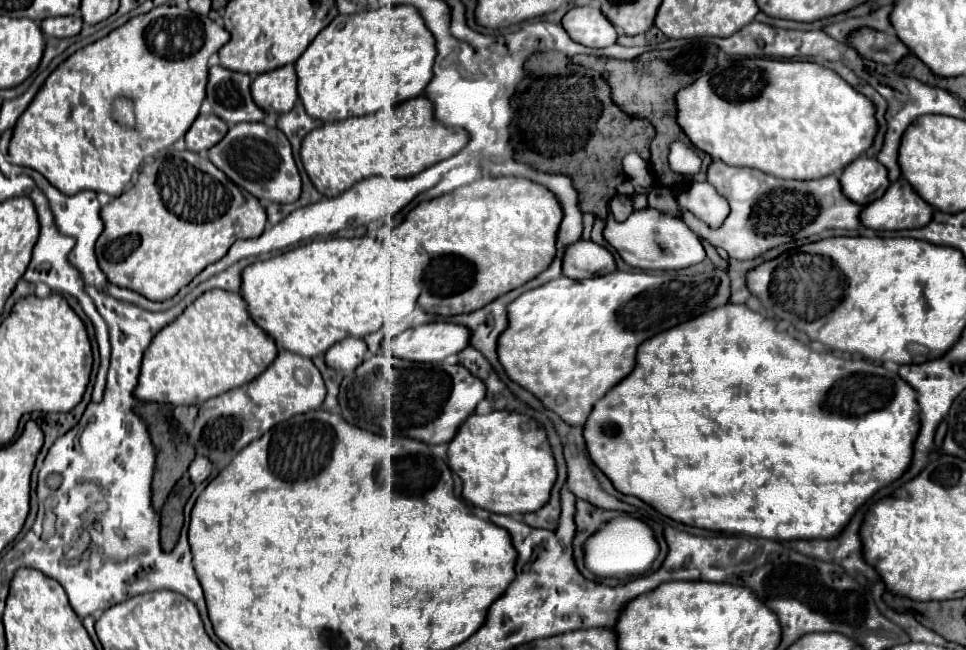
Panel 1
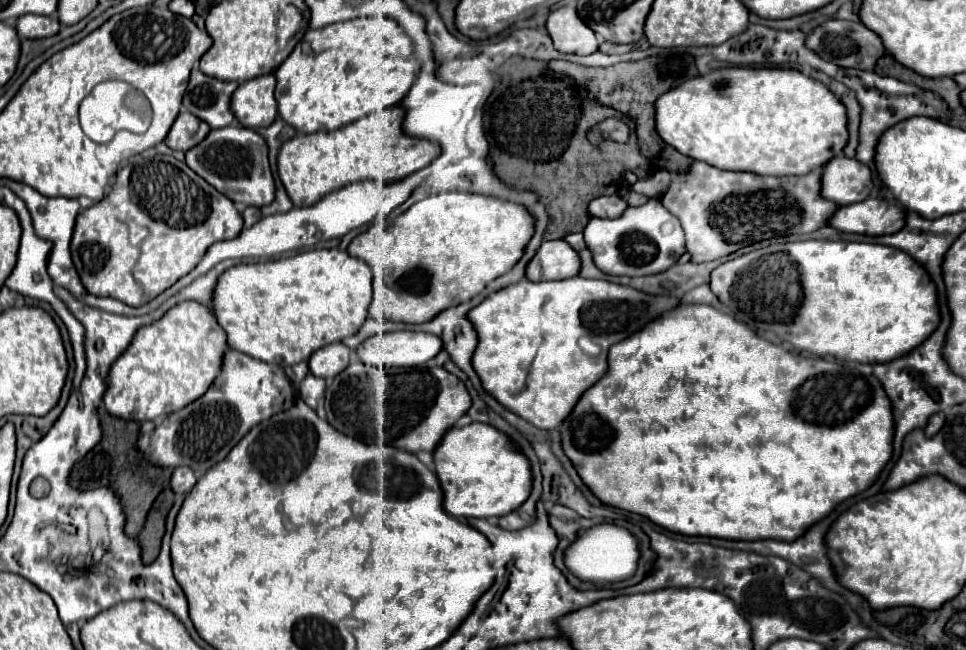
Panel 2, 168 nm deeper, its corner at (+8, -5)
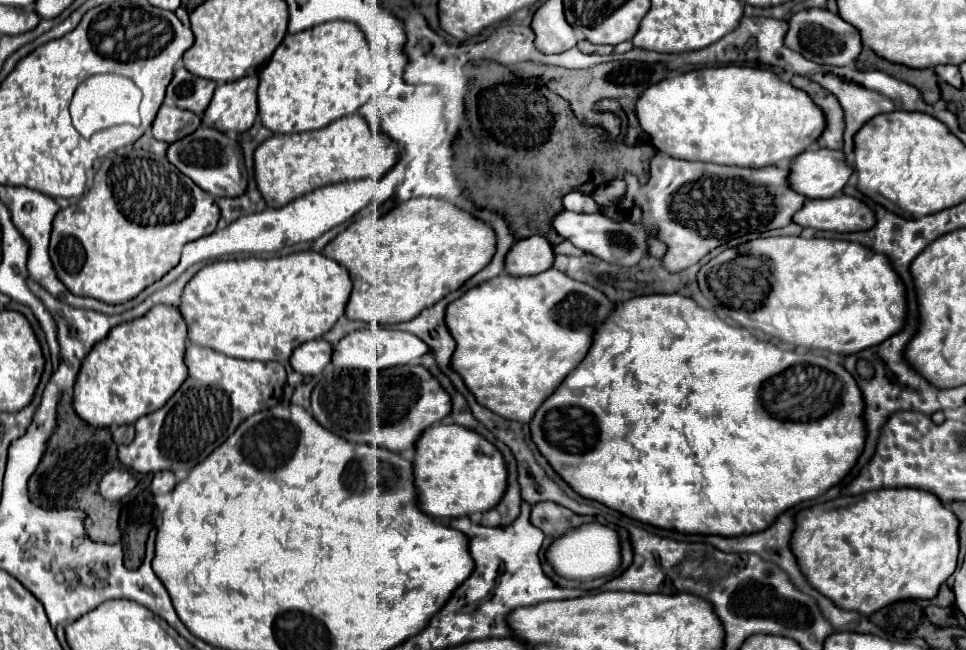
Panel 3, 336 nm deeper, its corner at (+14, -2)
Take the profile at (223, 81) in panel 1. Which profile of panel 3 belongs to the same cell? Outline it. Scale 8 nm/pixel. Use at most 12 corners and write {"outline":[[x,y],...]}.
{"outline":[[174,67],[166,103],[202,115],[216,83]]}

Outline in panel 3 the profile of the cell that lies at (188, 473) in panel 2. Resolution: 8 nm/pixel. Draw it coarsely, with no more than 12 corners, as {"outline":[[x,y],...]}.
{"outline":[[170,471],[152,477],[150,491],[154,497],[168,495],[176,487]]}

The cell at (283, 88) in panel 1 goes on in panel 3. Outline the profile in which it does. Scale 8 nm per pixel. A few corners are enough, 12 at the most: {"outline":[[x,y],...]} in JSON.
{"outline":[[256,77],[218,85],[202,123],[240,135],[256,119]]}

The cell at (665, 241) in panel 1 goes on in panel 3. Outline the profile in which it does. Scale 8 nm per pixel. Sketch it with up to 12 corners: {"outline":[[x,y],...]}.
{"outline":[[562,209],[558,235],[608,263],[636,265],[646,255],[638,223]]}

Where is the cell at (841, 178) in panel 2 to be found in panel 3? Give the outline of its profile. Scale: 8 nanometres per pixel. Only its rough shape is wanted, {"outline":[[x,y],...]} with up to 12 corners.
{"outline":[[842,151],[794,157],[788,183],[808,199],[842,191],[852,171]]}

